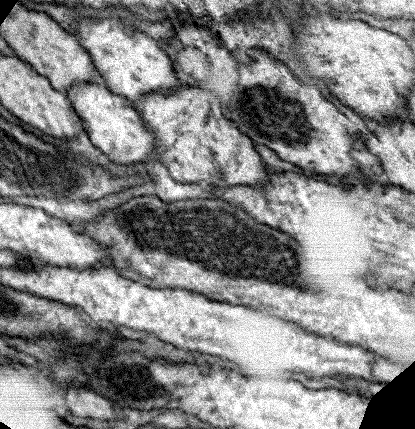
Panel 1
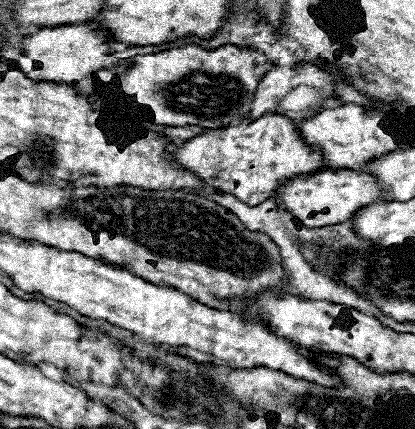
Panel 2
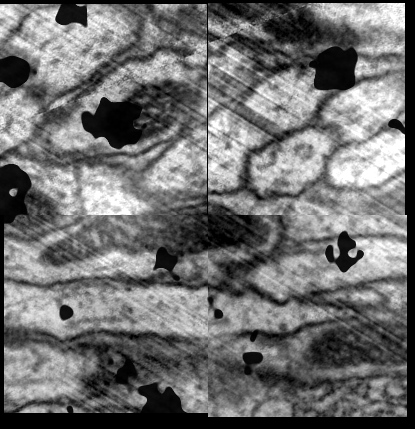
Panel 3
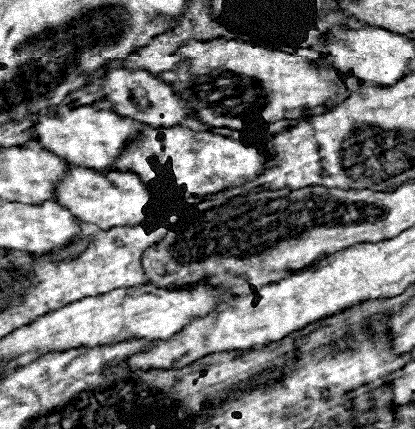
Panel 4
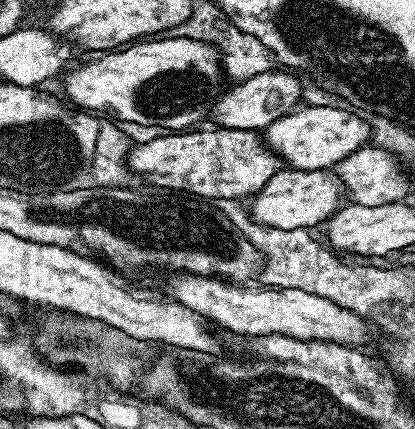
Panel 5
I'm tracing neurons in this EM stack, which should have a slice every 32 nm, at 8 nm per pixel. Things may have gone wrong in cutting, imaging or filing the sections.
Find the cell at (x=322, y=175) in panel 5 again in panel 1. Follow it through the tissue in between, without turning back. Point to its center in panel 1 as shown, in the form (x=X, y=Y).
(x=117, y=131)

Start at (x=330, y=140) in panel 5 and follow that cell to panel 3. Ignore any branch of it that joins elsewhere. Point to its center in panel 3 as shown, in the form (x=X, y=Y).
(x=286, y=101)

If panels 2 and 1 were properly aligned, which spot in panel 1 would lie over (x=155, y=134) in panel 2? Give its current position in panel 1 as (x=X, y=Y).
(x=296, y=178)

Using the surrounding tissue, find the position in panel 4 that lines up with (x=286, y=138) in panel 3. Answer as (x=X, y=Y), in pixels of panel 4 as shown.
(x=95, y=173)

